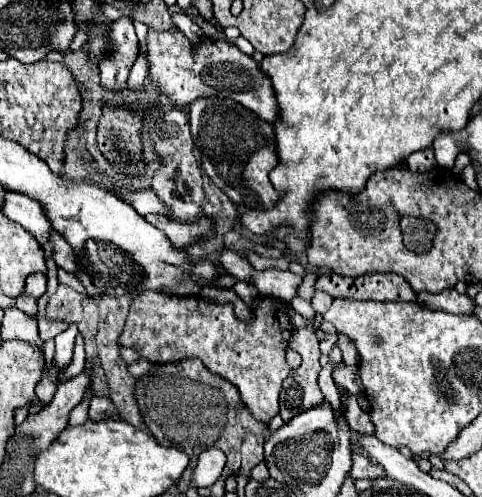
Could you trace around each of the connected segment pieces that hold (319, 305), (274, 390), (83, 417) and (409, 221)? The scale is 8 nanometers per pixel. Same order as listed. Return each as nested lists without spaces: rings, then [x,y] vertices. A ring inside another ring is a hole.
[[[316,291],[314,297],[312,297],[312,307],[314,307],[314,311],[316,311],[318,315],[322,315],[322,313],[326,313],[326,311],[330,309],[332,301],[334,301],[334,299],[332,299],[328,293],[324,293],[324,291]]]
[[[144,291],[144,293],[140,293],[138,297],[134,297],[134,301],[132,301],[132,305],[130,305],[130,311],[128,311],[128,317],[126,317],[126,325],[124,325],[124,331],[122,331],[122,335],[120,335],[120,343],[122,343],[122,347],[136,349],[136,351],[140,353],[140,357],[148,359],[150,363],[172,363],[172,361],[182,361],[182,359],[188,359],[188,357],[200,359],[212,373],[216,373],[216,375],[228,379],[232,385],[236,385],[238,391],[240,391],[240,397],[242,397],[244,405],[250,409],[250,413],[252,413],[256,419],[268,423],[268,421],[278,413],[278,395],[280,395],[280,389],[282,389],[282,381],[284,381],[284,379],[290,375],[290,371],[292,371],[292,369],[288,367],[286,359],[284,359],[286,349],[288,349],[288,337],[290,337],[290,335],[292,335],[292,325],[290,325],[288,313],[286,313],[286,305],[280,303],[280,301],[272,301],[272,299],[268,299],[268,297],[260,297],[260,301],[258,301],[258,305],[256,305],[256,309],[254,309],[252,321],[242,323],[242,321],[236,319],[232,305],[216,305],[216,307],[212,307],[211,302],[204,300],[200,296],[188,295],[188,297],[180,297],[180,295],[166,295],[166,293],[156,293],[156,291]]]
[[[93,395],[84,396],[83,400],[72,411],[68,417],[68,427],[82,425],[88,419],[89,402]]]
[[[402,217],[400,229],[404,235],[404,243],[408,249],[416,253],[426,253],[432,247],[432,239],[436,233],[436,227],[428,219],[414,219],[414,217]]]

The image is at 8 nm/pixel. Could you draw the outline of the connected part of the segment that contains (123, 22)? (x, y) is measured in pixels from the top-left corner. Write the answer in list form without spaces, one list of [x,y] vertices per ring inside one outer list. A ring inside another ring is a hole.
[[[122,15],[110,27],[112,57],[100,63],[100,79],[106,91],[124,91],[130,67],[138,57],[138,37],[134,33],[134,23],[128,15]]]

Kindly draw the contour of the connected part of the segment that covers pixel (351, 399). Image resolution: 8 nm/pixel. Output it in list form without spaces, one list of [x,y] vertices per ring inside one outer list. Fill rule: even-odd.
[[[348,391],[342,393],[342,405],[344,405],[344,419],[350,425],[352,431],[362,431],[362,433],[372,433],[372,423],[368,413],[364,413],[358,403],[356,397]]]

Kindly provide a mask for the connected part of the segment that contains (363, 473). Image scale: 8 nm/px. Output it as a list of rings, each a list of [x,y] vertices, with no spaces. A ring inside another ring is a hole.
[[[360,451],[352,453],[352,469],[348,473],[354,479],[378,479],[384,477],[384,471],[380,465],[374,465],[368,457],[364,457]]]

